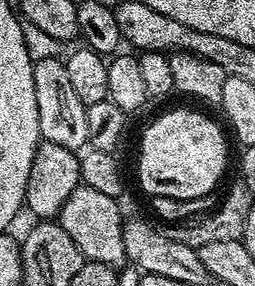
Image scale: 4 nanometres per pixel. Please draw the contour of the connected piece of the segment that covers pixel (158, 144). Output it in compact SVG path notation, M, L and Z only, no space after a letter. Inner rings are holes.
M188 108L162 113L140 136L136 176L141 190L148 196L165 196L168 200L200 200L210 195L228 168L229 137L221 128L210 117Z

